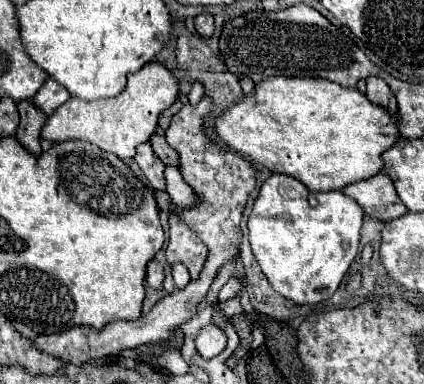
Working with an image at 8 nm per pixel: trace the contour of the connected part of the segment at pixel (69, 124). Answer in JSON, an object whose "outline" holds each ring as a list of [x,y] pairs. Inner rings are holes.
{"outline":[[[147,63],[137,73],[127,77],[127,87],[113,99],[97,99],[85,103],[71,97],[65,101],[53,115],[47,117],[41,129],[41,139],[49,143],[81,139],[117,155],[119,159],[133,159],[135,147],[149,141],[157,127],[159,113],[177,99],[177,93],[179,87],[175,77],[161,63]]]}

